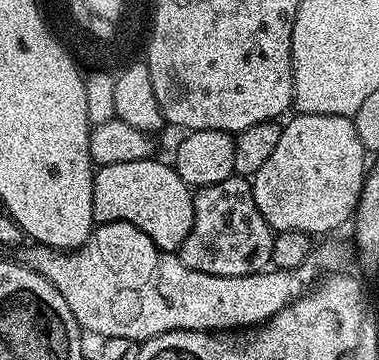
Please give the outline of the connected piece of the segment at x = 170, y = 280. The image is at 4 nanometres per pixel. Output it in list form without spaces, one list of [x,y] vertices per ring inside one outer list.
[[[131,223],[98,224],[83,245],[70,253],[54,251],[51,247],[42,245],[27,246],[22,248],[23,266],[41,273],[41,277],[49,280],[57,289],[57,293],[65,297],[65,305],[69,305],[73,317],[84,332],[92,331],[103,339],[129,337],[140,341],[170,331],[210,332],[212,329],[251,329],[256,325],[262,325],[304,294],[320,278],[319,270],[323,270],[323,273],[335,273],[346,268],[343,266],[347,263],[345,248],[323,247],[320,251],[318,248],[304,263],[288,271],[268,269],[241,277],[217,277],[201,273],[197,269],[189,269],[189,265],[185,265],[178,254],[161,250],[149,236],[141,233],[141,229],[137,229]]]

